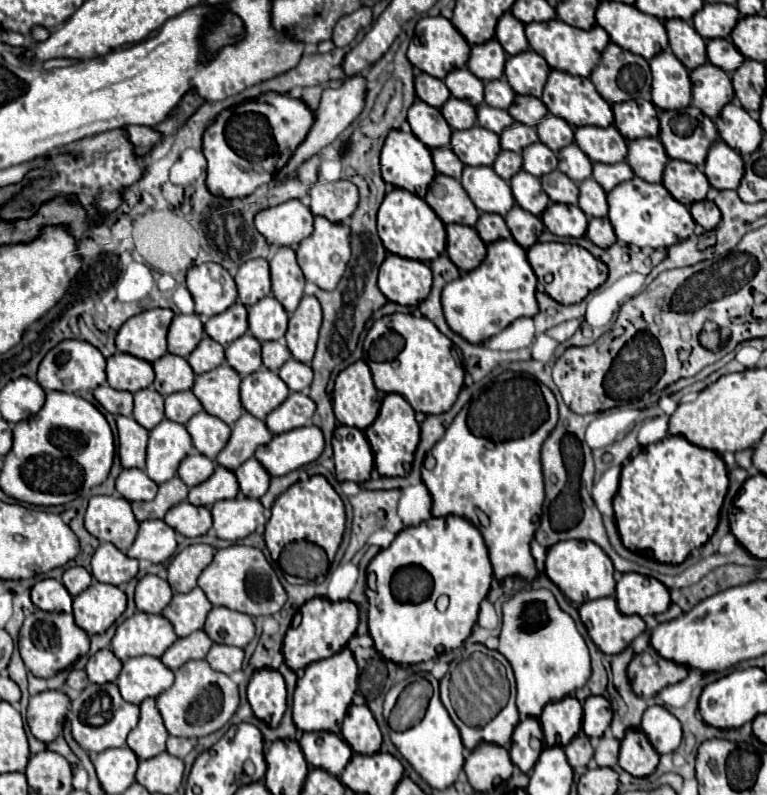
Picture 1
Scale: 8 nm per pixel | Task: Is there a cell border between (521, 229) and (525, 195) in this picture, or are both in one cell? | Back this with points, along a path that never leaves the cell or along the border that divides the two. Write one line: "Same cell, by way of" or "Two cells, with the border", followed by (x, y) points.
Two cells, with the border (516, 204), (520, 205), (522, 209), (526, 209), (526, 211), (536, 214), (537, 216), (540, 216)

